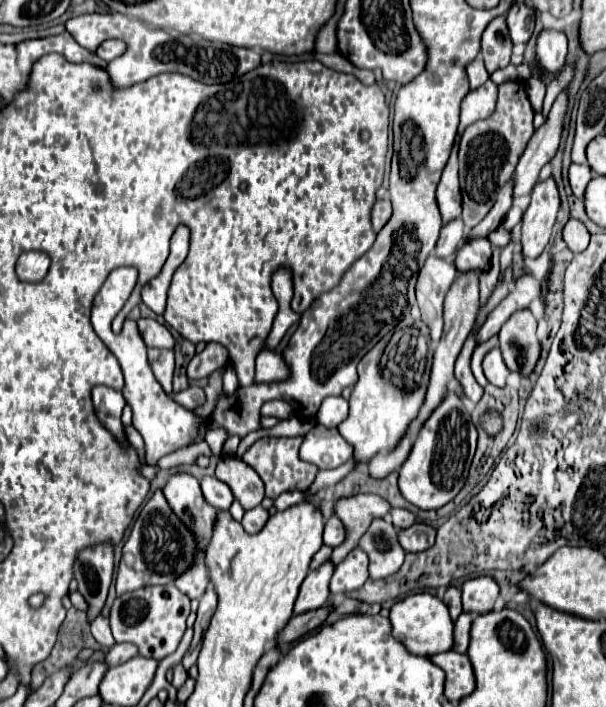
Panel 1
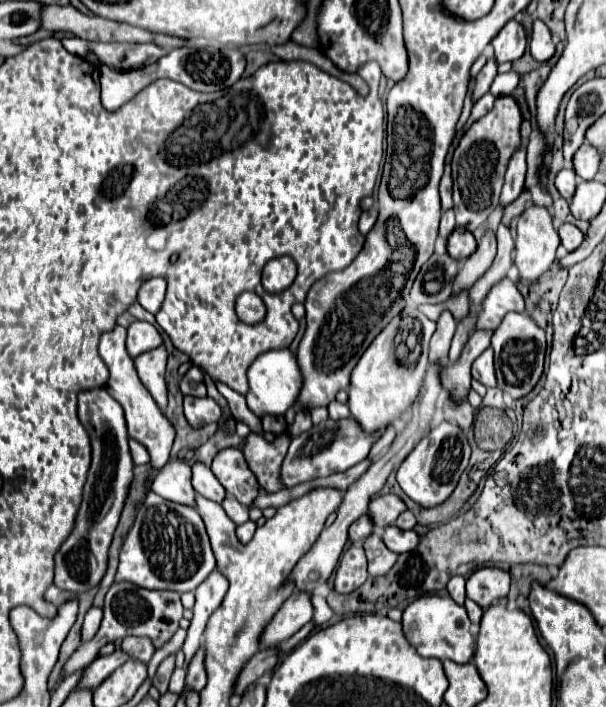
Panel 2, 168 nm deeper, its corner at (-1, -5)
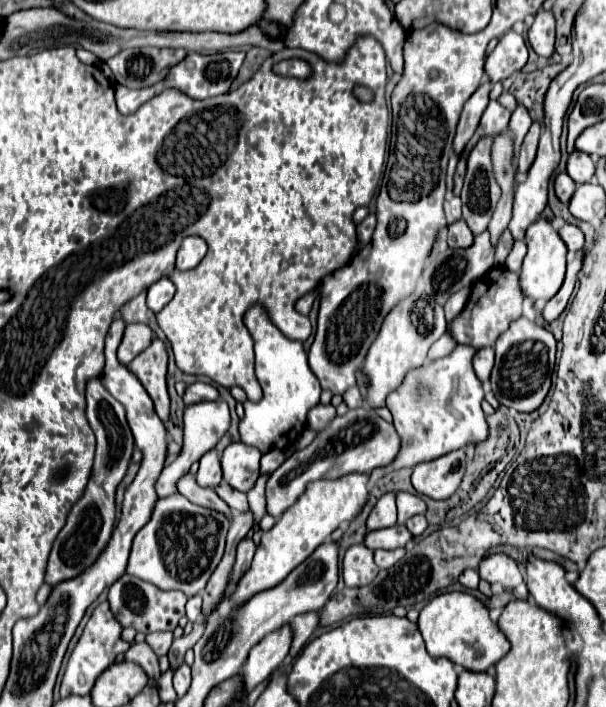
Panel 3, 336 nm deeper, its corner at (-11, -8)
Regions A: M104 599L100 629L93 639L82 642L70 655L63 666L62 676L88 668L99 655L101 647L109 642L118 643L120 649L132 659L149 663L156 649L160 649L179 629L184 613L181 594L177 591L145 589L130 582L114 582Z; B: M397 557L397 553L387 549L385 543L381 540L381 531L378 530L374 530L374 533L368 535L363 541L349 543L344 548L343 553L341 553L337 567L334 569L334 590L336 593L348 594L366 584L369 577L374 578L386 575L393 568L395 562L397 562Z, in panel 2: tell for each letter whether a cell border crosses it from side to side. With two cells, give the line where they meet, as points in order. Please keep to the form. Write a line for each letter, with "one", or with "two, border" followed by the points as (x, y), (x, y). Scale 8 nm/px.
A: two, border (118, 643), (125, 636), (144, 636), (156, 648)
B: two, border (362, 541), (361, 545), (365, 553), (367, 574), (369, 576)

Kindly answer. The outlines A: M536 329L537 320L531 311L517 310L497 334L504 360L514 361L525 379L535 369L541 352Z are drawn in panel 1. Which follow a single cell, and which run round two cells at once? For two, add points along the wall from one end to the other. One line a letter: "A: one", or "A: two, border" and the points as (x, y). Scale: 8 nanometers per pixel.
A: one

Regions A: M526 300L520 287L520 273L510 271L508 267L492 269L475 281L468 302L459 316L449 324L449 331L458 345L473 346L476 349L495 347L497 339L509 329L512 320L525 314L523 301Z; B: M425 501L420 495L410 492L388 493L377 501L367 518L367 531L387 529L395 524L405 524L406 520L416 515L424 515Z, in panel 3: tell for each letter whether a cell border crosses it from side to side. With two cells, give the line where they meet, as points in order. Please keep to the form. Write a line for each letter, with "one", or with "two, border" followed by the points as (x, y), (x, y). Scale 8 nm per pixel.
A: one
B: two, border (396, 493), (396, 508), (397, 522)

